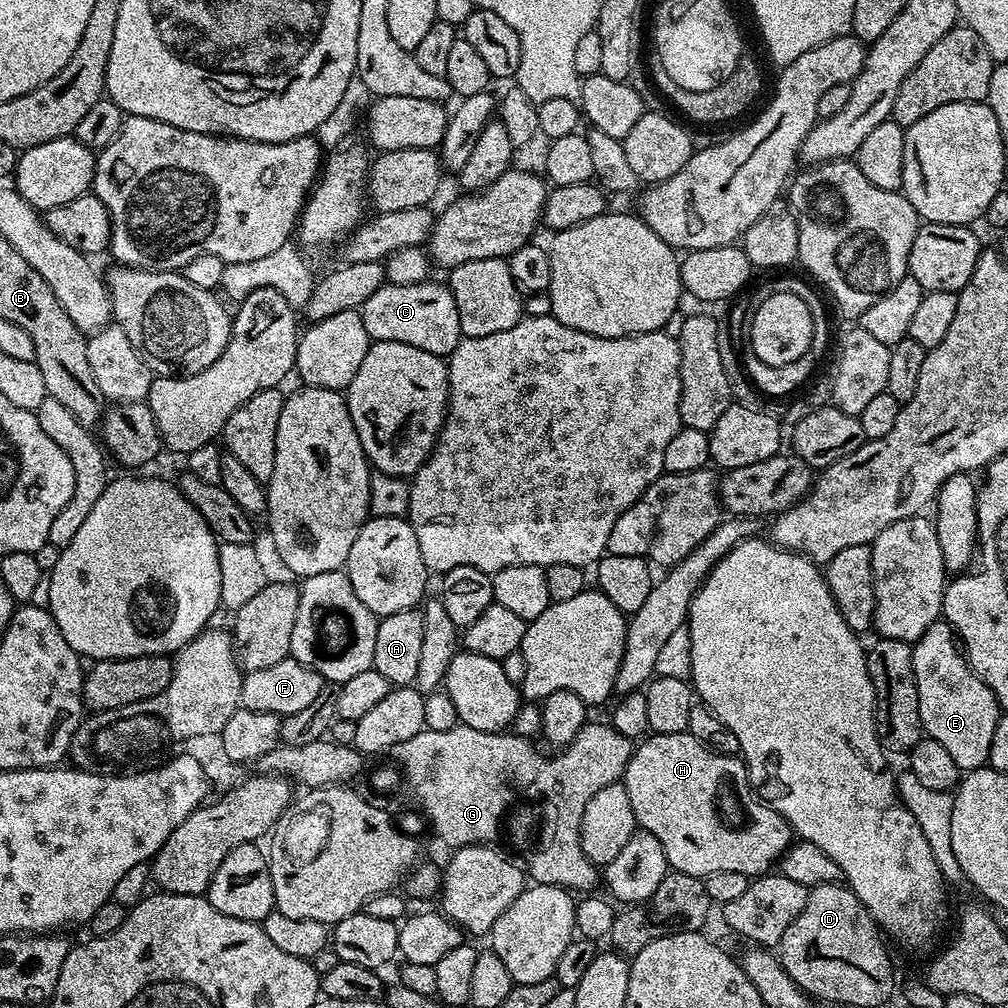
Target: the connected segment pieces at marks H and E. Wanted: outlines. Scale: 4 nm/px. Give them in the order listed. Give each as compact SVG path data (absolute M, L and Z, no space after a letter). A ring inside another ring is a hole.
M688 731L679 732L678 734L662 734L661 736L652 734L647 738L641 739L632 749L632 757L624 771L622 783L626 794L630 794L630 806L636 815L637 825L641 829L647 830L650 834L654 834L654 838L658 838L658 842L662 842L662 850L666 850L669 869L681 876L703 878L710 874L718 874L718 870L730 870L737 874L746 874L750 878L762 876L771 869L768 867L772 863L773 867L783 857L784 853L788 851L788 847L794 842L794 833L792 827L786 822L786 818L774 811L759 795L753 794L751 796L748 793L750 781L748 769L743 759L726 752L717 752L715 748L710 748L698 738L691 736Z
M943 619L934 621L926 634L912 644L912 661L914 678L918 682L920 726L927 739L939 742L961 770L985 767L994 726L998 726L1002 709L990 686L986 686L968 665L952 625Z

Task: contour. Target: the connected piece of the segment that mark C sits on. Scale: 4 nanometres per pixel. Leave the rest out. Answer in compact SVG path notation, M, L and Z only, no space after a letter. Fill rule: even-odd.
M425 282L414 285L394 285L384 283L358 310L362 318L362 326L366 326L369 341L385 340L386 342L406 342L406 346L418 346L418 350L426 350L435 356L445 358L452 355L460 345L460 323L458 322L458 306L454 306L454 294L447 283L432 284Z

